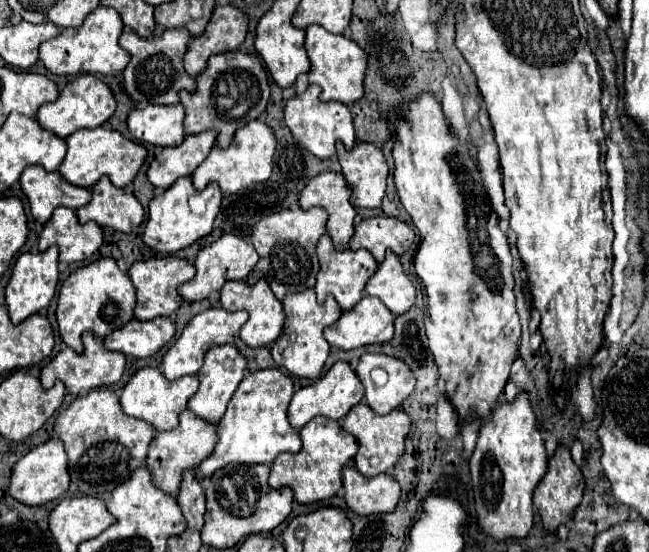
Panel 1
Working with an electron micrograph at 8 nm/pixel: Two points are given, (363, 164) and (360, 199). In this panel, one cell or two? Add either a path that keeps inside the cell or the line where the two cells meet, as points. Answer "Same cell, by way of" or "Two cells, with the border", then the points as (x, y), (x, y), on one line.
Same cell, by way of (366, 181)

